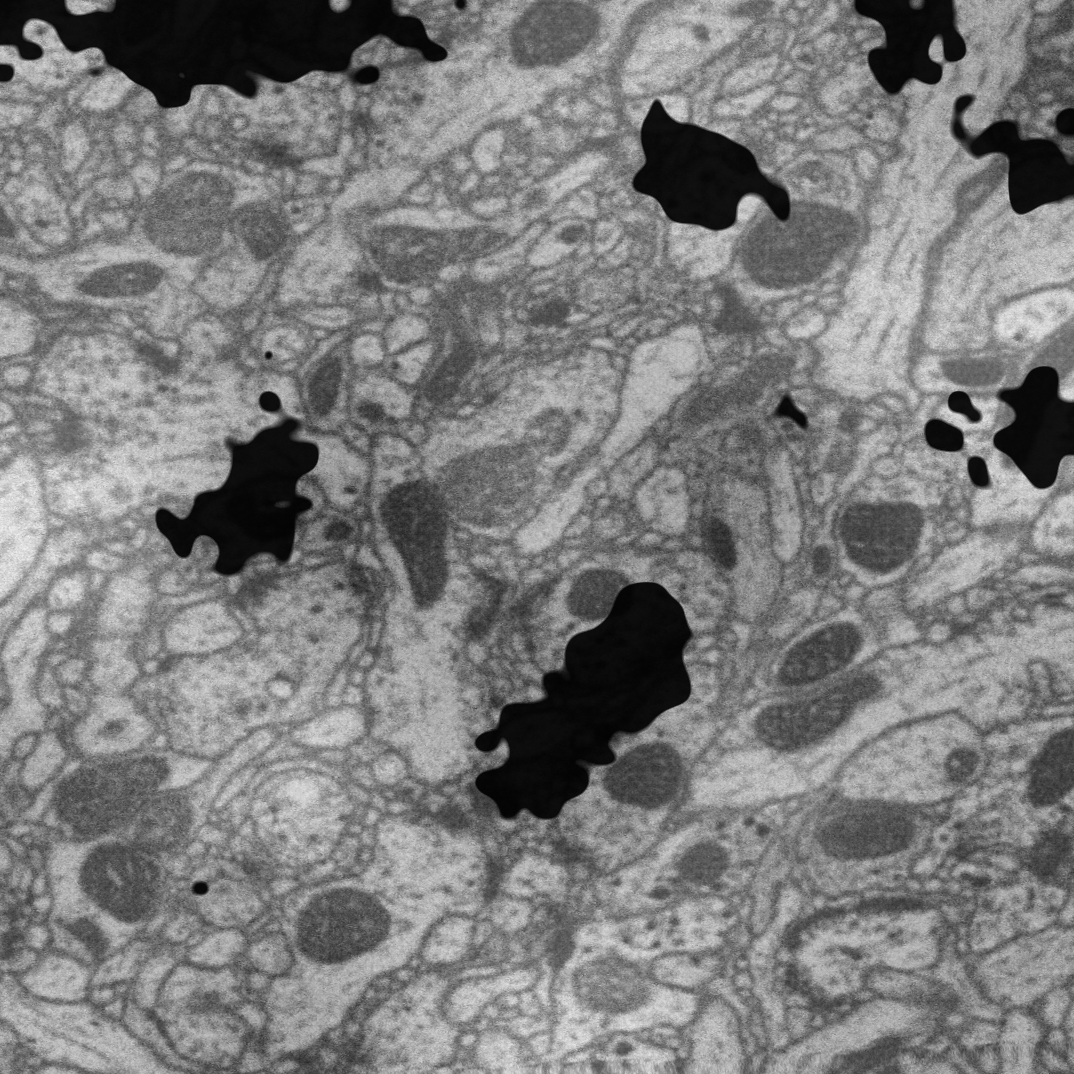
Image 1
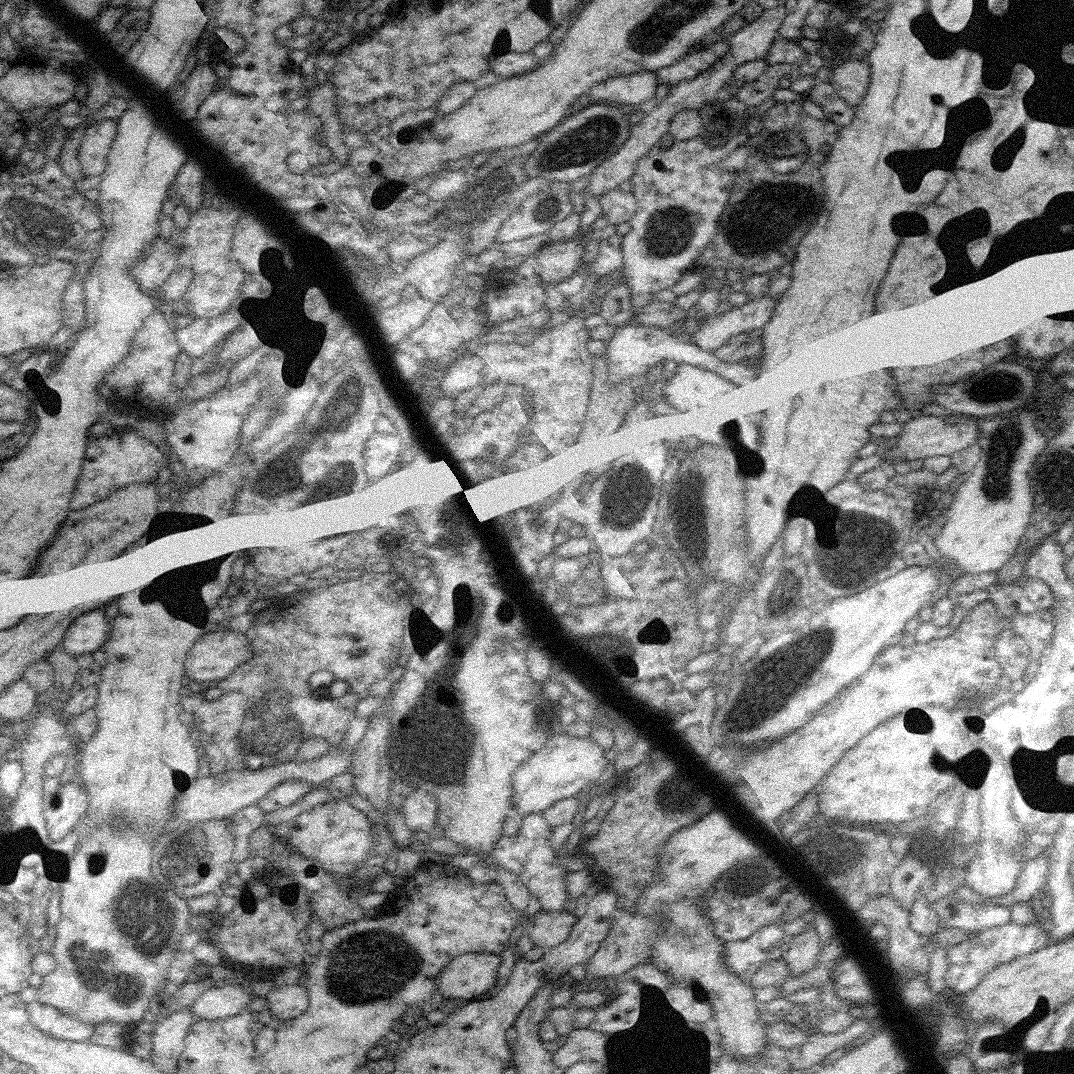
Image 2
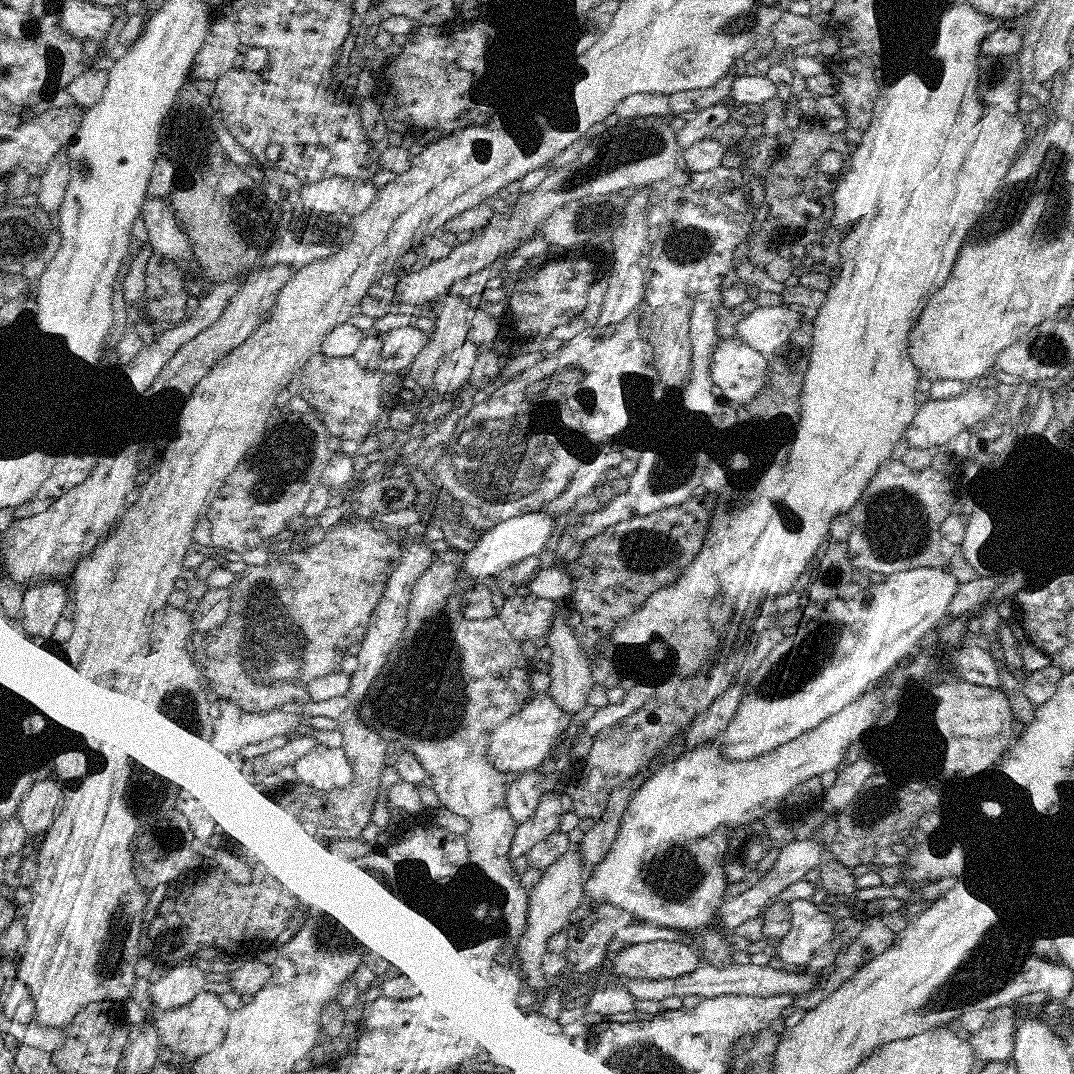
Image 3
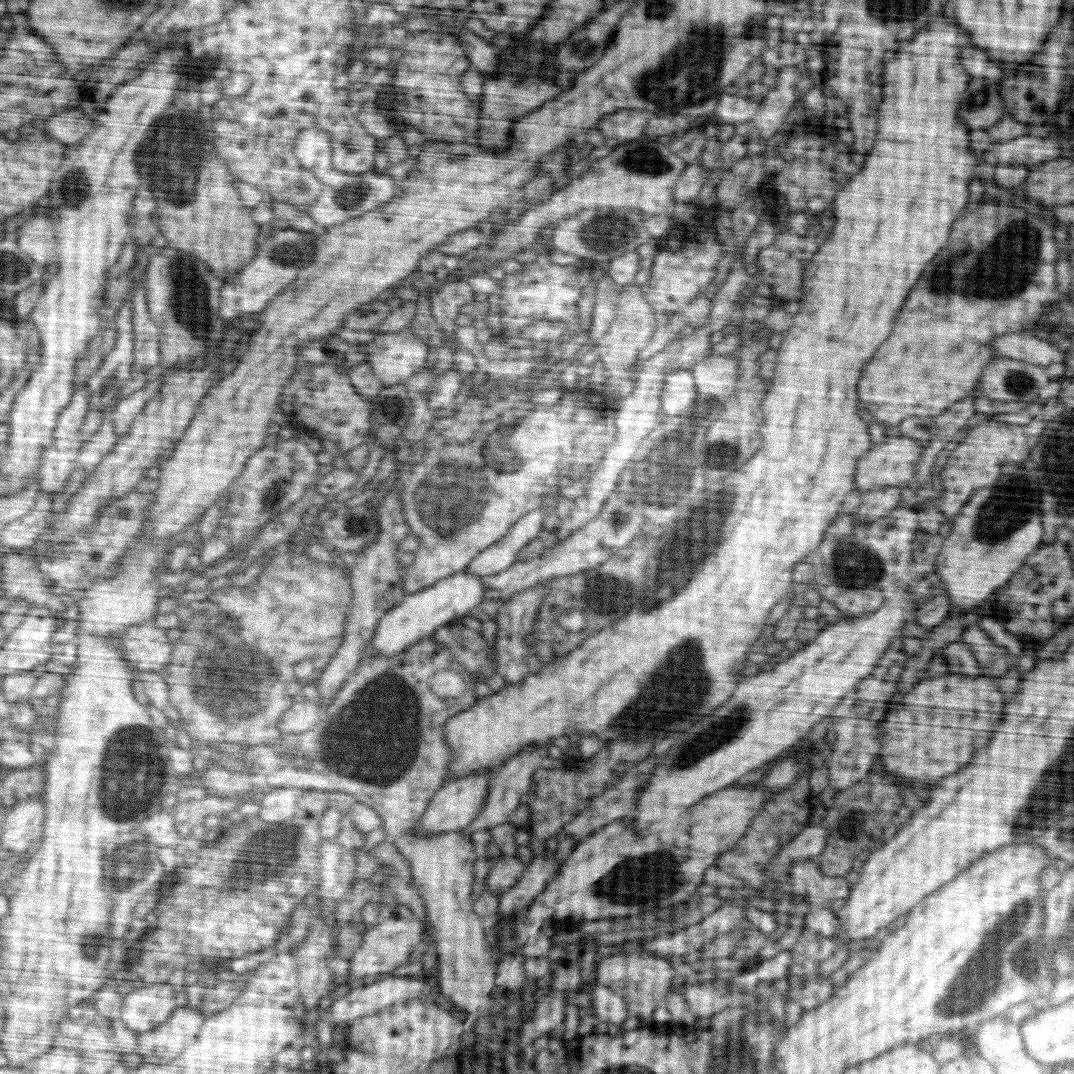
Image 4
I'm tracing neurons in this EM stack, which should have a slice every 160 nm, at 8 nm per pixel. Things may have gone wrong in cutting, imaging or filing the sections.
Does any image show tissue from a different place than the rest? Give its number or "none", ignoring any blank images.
none

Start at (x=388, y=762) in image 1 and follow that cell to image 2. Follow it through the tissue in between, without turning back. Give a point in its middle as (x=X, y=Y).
(x=420, y=808)

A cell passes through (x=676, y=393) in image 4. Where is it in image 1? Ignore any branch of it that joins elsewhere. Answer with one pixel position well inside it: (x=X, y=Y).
(x=786, y=517)

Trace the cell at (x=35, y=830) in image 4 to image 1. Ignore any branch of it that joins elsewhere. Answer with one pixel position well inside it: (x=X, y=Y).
(x=50, y=754)

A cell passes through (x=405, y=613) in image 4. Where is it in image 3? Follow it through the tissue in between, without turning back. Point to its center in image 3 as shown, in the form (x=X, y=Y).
(x=507, y=543)

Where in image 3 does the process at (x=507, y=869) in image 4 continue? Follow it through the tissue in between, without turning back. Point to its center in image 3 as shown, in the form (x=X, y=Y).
(x=546, y=852)

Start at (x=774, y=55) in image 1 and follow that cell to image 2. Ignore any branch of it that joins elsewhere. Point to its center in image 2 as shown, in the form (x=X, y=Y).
(x=694, y=63)

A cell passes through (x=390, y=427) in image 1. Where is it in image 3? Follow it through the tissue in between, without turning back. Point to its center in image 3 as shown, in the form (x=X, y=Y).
(x=349, y=400)

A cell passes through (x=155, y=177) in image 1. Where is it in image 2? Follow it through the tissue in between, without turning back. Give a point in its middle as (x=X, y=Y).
(x=189, y=184)

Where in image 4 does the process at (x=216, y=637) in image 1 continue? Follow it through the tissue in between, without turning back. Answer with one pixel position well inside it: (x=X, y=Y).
(x=147, y=647)

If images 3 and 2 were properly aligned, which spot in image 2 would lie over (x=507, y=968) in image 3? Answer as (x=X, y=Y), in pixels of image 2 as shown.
(x=506, y=1036)

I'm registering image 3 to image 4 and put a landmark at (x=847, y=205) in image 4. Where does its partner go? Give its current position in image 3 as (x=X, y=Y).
(x=850, y=191)

